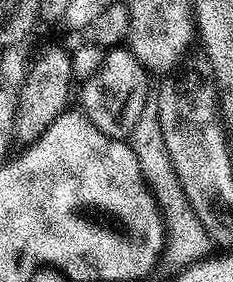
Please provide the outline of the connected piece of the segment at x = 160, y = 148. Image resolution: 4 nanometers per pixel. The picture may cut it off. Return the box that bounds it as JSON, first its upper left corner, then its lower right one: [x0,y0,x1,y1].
[127,96,211,264]

